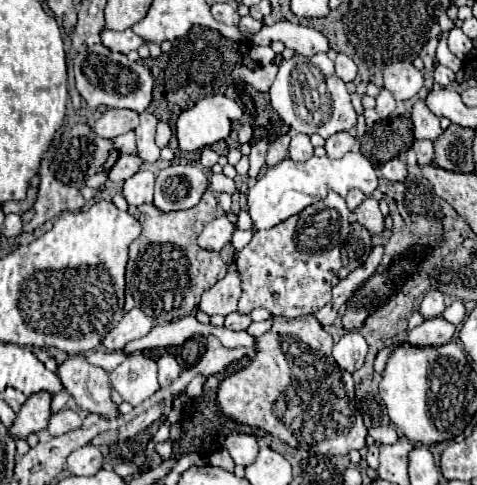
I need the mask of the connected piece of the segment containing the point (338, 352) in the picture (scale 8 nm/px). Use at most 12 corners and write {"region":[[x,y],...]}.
{"region":[[357,331],[343,335],[333,359],[343,371],[365,363],[367,341]]}

